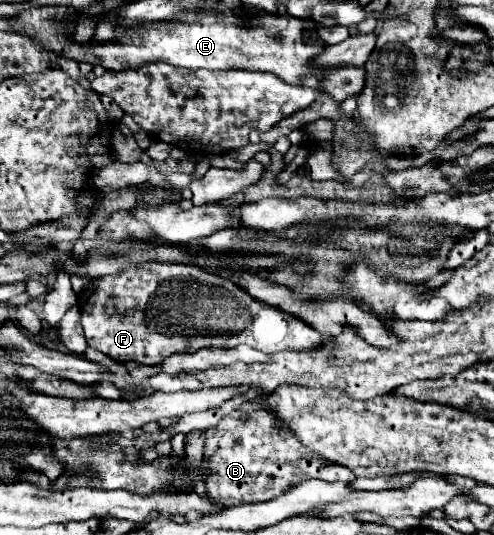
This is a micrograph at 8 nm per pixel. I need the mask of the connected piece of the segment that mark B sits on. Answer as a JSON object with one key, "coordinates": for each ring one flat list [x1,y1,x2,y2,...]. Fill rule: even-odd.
{"coordinates":[[260,399,242,403,240,409,232,411,216,427,206,431,204,457,210,461,208,465,212,471,212,477,206,479,206,493,226,507,272,499,308,477,324,481,344,481,346,477,346,483,356,479,352,471,346,471,344,475,340,465,328,463,310,453,304,445,298,445,296,437,286,429,282,431,278,419,262,407]]}

